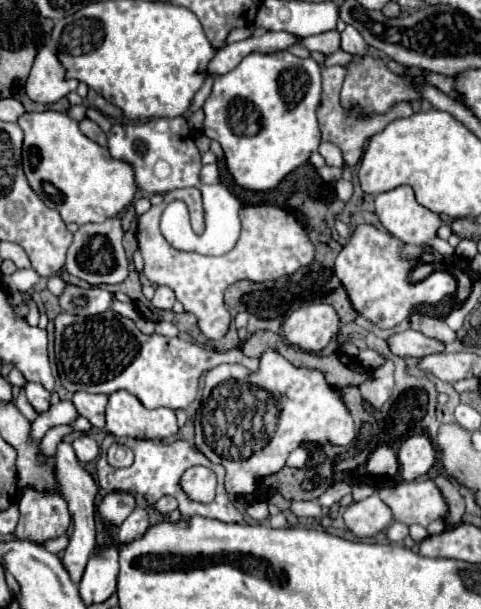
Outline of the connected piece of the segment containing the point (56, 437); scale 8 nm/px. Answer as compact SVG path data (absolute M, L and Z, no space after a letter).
M58 426L58 428L50 428L50 432L46 432L46 436L42 438L42 456L44 458L52 458L56 452L56 446L72 432L70 426Z

